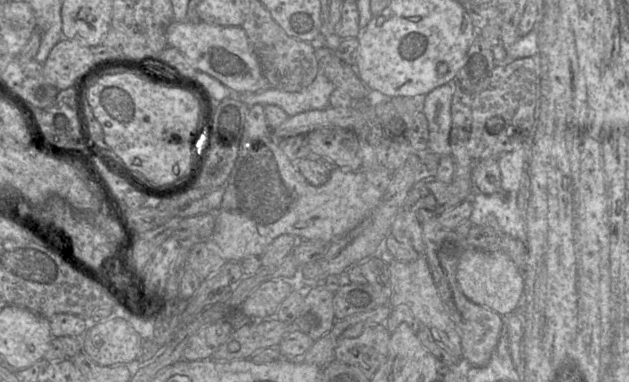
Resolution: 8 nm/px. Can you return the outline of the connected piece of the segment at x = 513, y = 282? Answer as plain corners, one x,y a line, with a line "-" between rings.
468,247
460,258
456,277
461,291
469,300
501,316
507,316
517,310
525,290
522,271
509,255
503,252
485,252

